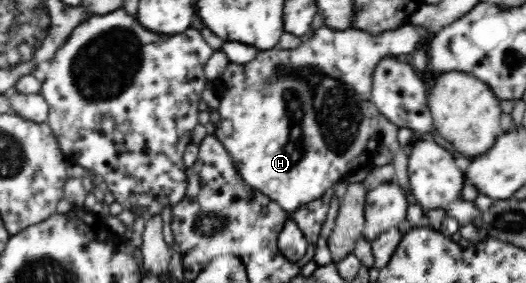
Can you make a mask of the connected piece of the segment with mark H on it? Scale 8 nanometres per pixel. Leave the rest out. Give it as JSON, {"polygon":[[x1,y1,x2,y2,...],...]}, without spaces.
{"polygon":[[403,24,399,28,392,31,385,31,377,36,371,35,364,30,349,29,344,31,333,31,325,26,316,31,316,33,310,38,303,38,302,44,295,49,285,50,273,47,271,50,262,50,258,57,255,57,251,62,244,65,238,65,235,63,229,63,227,70,218,79,218,94,219,94,219,116,220,119,216,123,216,137,223,143,223,146,227,149,227,152,231,155,239,175,243,177,243,181,265,194,271,201,281,206,281,209,286,211,287,220,279,233,279,236,283,236,283,240,279,238,277,242,307,242,305,235,301,232,301,229,297,226,292,215,305,204,313,202,317,198,322,198,325,194,329,194,333,184,339,180,343,180,351,172,355,171,358,167,363,167,368,163,371,158,372,146,377,143,377,115,380,113,375,103,372,101,372,76,377,66,377,62,383,58,383,56,399,56,401,58,409,58,423,42,427,42,429,38,429,32,423,27,411,24]]}

